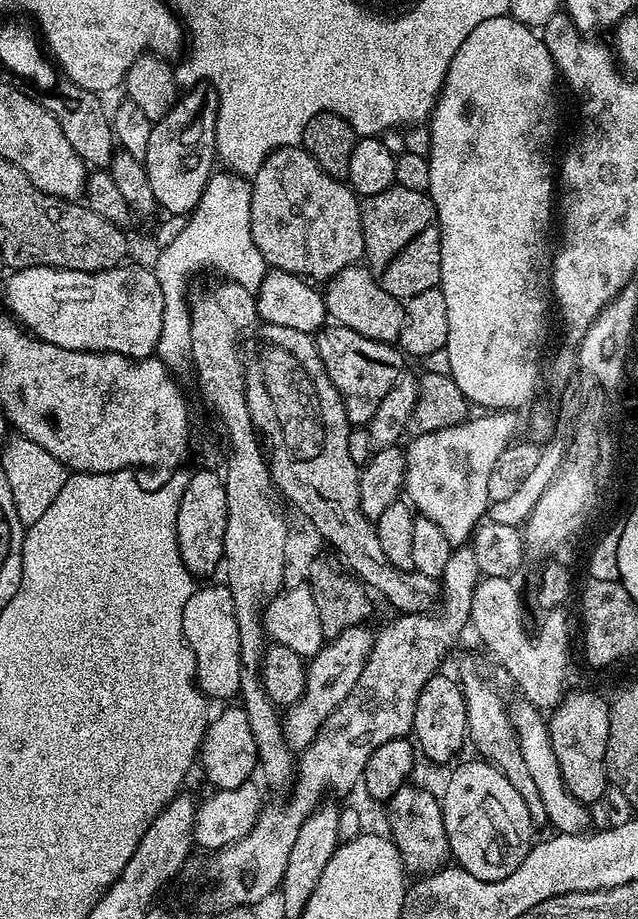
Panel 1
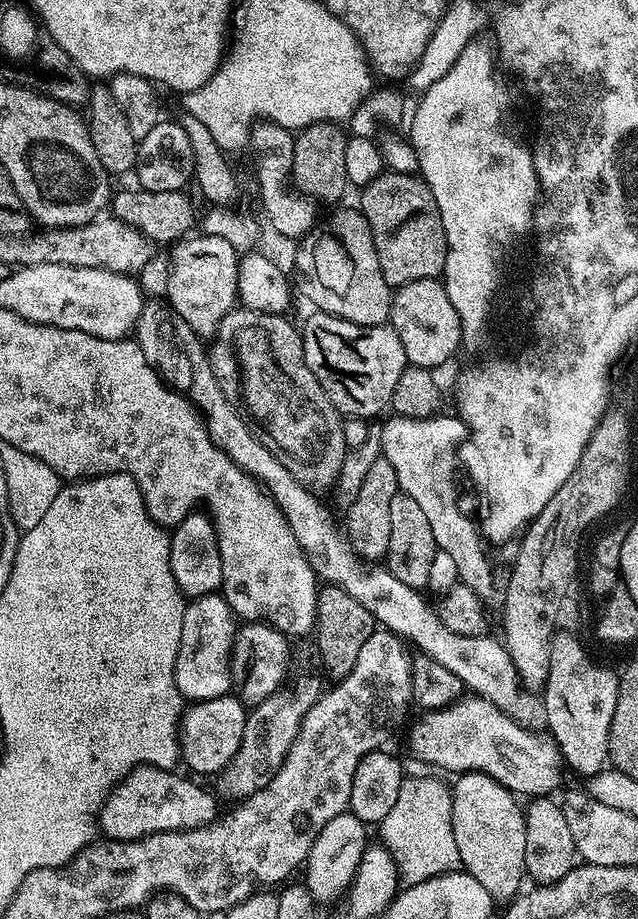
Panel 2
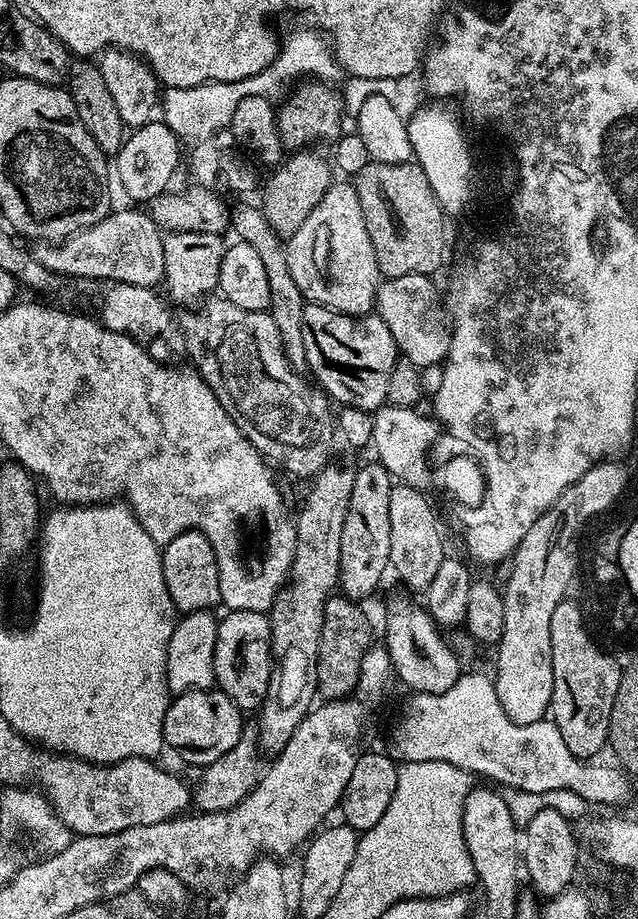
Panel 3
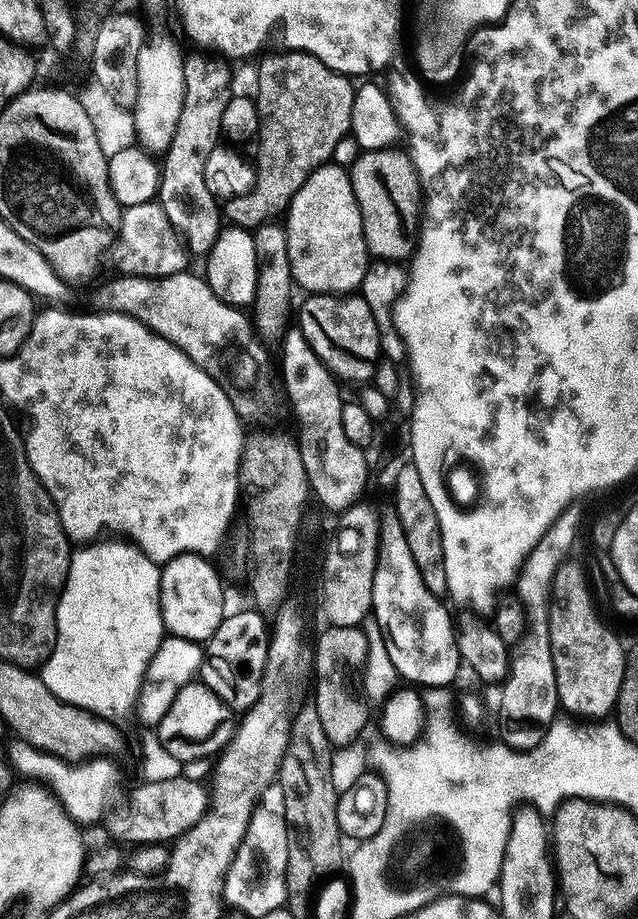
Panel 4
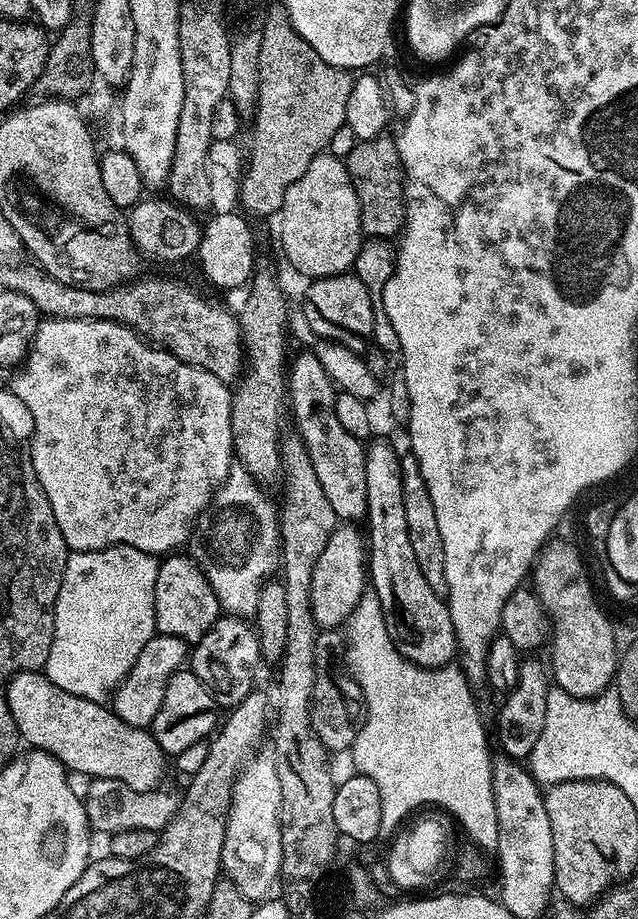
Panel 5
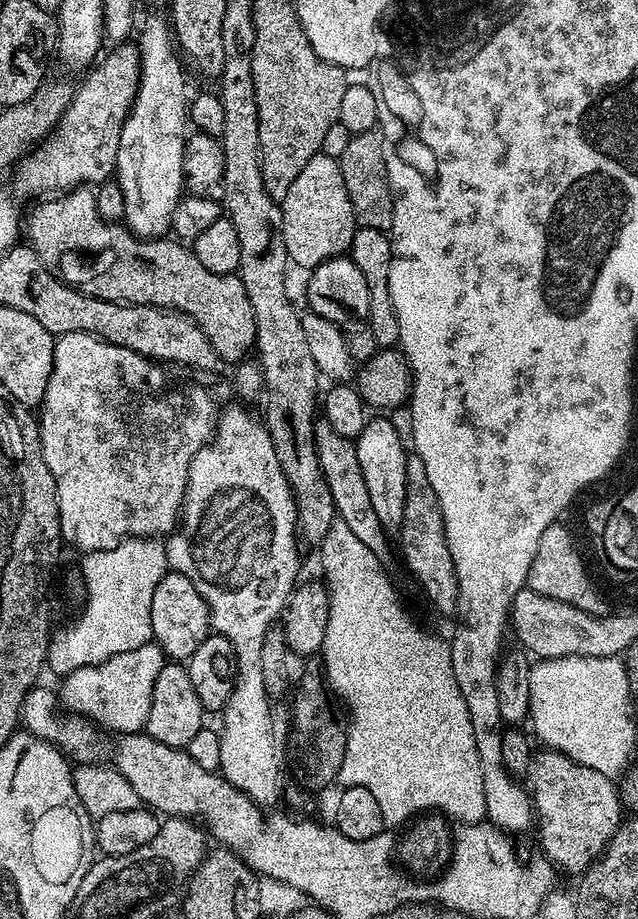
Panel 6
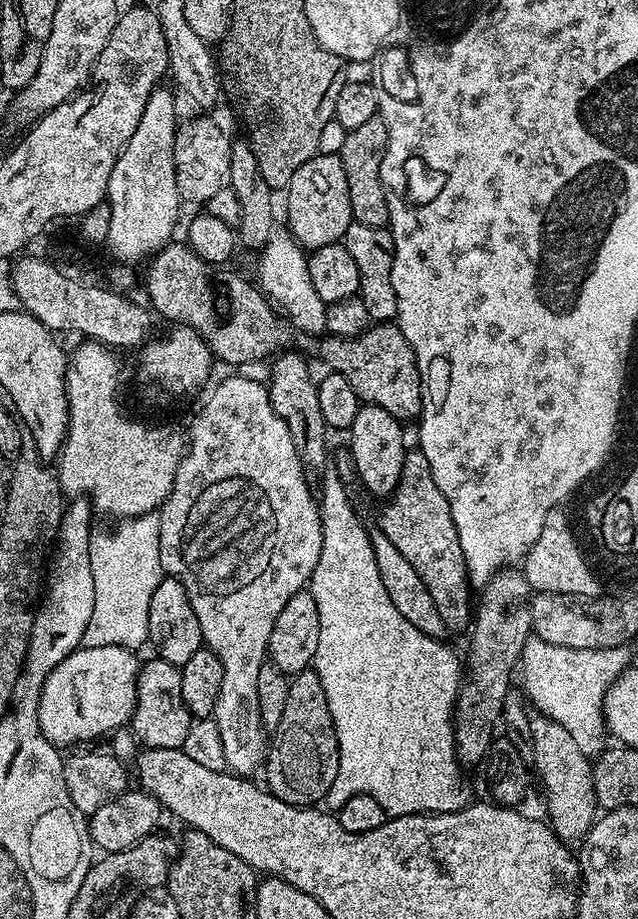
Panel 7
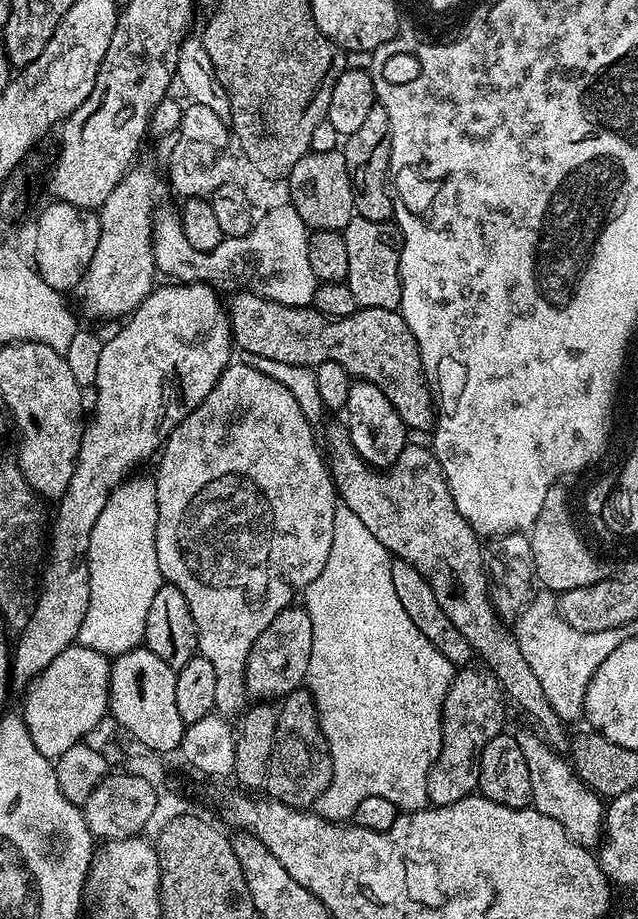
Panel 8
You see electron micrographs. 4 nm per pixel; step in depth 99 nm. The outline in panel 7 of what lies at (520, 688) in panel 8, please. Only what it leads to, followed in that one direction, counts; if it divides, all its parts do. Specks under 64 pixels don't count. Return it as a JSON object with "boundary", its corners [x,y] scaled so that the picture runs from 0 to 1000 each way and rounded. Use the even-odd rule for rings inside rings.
{"boundary":[[[646,490],[635,495],[621,534],[603,548],[608,550],[596,557],[592,572],[636,606],[636,612],[655,620],[655,629],[668,633],[668,642],[674,642],[674,651],[680,651],[693,677],[699,677],[705,686],[727,683],[732,679],[735,682],[743,670],[743,649],[740,653],[730,607],[705,559],[705,546],[699,538],[687,533],[687,524],[680,524],[680,516],[674,516],[674,503],[668,503],[658,491]],[[829,774],[828,785],[837,838],[846,842],[846,849],[853,852],[853,862],[859,865],[857,896],[879,914],[914,915],[937,891],[937,876],[928,850],[929,828],[912,816],[906,816],[906,807],[893,803],[893,794],[864,783],[853,775]]]}

